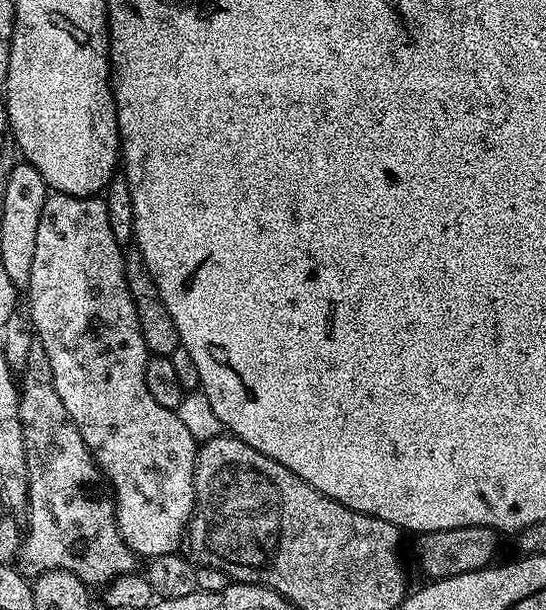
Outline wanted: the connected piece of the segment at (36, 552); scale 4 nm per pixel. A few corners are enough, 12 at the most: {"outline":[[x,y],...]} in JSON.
{"outline":[[34,342],[17,567],[88,586],[136,571],[115,501]]}

